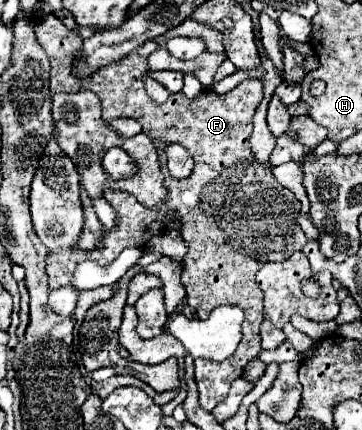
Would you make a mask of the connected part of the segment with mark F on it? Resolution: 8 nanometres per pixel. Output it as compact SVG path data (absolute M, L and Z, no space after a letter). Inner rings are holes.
M49 16L35 24L35 34L51 60L50 96L61 92L76 93L81 88L93 90L101 100L102 118L105 122L123 116L137 120L143 126L143 132L151 136L153 144L159 150L164 184L169 190L169 198L157 210L143 208L143 204L123 190L107 188L103 192L103 198L117 212L115 226L111 230L103 230L103 238L93 250L81 250L75 246L49 252L49 284L67 284L67 280L71 280L75 272L75 266L87 258L105 266L111 264L131 244L139 244L140 248L144 248L151 236L156 236L163 229L169 229L169 220L173 216L181 218L183 224L179 232L187 244L187 254L183 258L183 286L187 290L187 304L197 308L199 318L207 318L211 310L221 304L235 304L245 310L243 340L232 356L223 362L201 361L201 358L194 360L199 402L207 412L211 412L221 400L225 400L231 382L239 378L241 372L247 382L255 384L267 368L259 358L255 358L261 352L259 326L263 322L263 292L255 286L257 270L265 262L287 260L293 252L301 250L307 244L307 238L297 224L299 200L295 200L295 194L289 188L281 186L275 180L272 169L290 161L299 163L303 152L327 140L327 128L317 124L311 116L293 118L289 131L276 139L277 144L269 162L267 166L263 166L255 160L249 146L253 114L263 96L263 86L259 80L247 79L223 96L215 94L211 88L205 88L197 98L187 98L179 92L171 94L165 104L155 104L143 88L143 80L150 72L149 54L157 48L153 40L135 48L117 64L109 64L85 78L79 78L73 74L75 56L83 46L79 32L67 30L59 18ZM173 142L183 144L195 158L195 170L189 178L172 178L165 167L163 150L167 144Z

